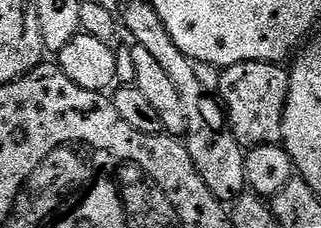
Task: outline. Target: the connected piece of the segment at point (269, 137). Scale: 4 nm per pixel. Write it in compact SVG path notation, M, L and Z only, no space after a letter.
M245 61L222 68L218 98L221 100L232 133L244 148L282 144L283 118L289 97L291 77L288 68L261 61Z

